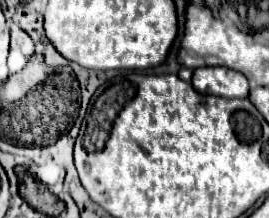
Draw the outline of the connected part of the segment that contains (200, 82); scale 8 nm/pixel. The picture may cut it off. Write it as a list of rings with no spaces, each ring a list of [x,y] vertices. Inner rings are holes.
[[[205,66],[205,68],[193,70],[191,84],[201,94],[211,94],[211,96],[221,96],[221,98],[247,98],[249,96],[247,78],[223,66]]]

